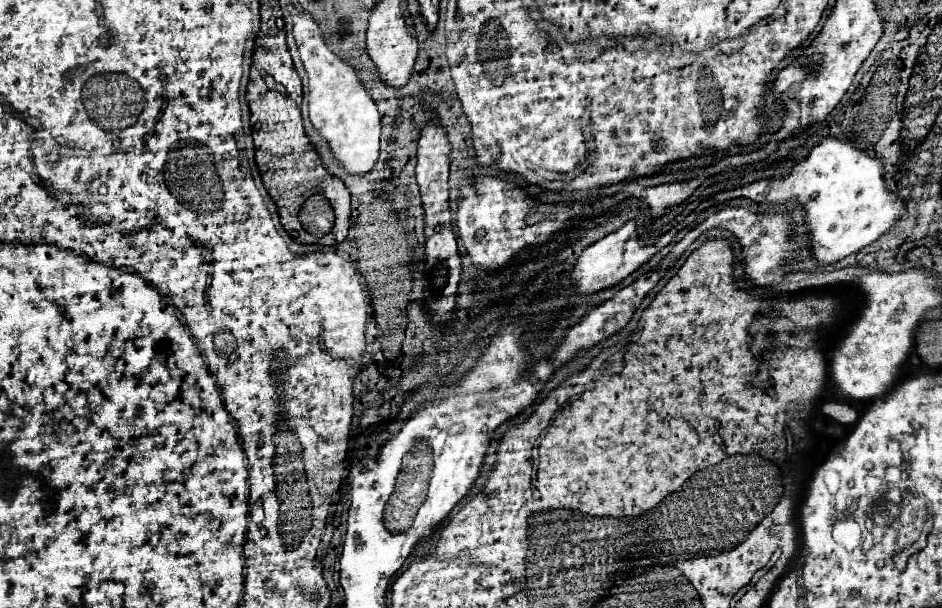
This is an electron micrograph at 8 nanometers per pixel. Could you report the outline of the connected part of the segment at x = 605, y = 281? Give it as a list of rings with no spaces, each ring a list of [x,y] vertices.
[[[635,219],[627,221],[623,227],[619,227],[619,229],[613,231],[613,233],[609,233],[609,235],[603,237],[601,241],[589,245],[589,247],[581,253],[581,257],[577,259],[575,269],[573,269],[573,273],[571,273],[571,279],[573,279],[573,283],[577,285],[577,291],[583,293],[583,295],[591,295],[591,293],[595,293],[595,291],[599,291],[599,289],[617,285],[617,283],[623,281],[629,273],[633,273],[635,269],[639,269],[651,255],[655,255],[665,243],[669,243],[669,241],[673,239],[673,235],[677,233],[677,229],[679,229],[679,225],[673,227],[671,231],[667,231],[667,233],[659,235],[653,245],[645,245],[643,239],[637,235],[637,223],[635,223]]]

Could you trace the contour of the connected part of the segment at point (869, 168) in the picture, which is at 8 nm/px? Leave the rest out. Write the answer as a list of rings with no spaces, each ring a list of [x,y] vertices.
[[[833,135],[823,137],[807,157],[795,161],[789,175],[753,181],[715,195],[719,201],[733,197],[749,197],[753,201],[771,203],[797,199],[807,211],[811,251],[823,263],[835,263],[867,247],[879,239],[881,233],[891,229],[901,217],[905,217],[909,207],[909,203],[897,195],[897,191],[889,191],[881,157],[871,157],[865,149],[855,149],[853,141]]]

